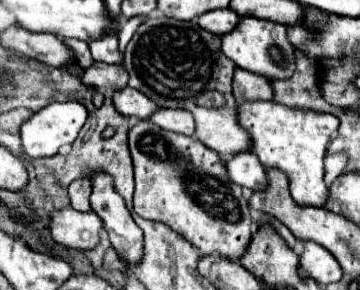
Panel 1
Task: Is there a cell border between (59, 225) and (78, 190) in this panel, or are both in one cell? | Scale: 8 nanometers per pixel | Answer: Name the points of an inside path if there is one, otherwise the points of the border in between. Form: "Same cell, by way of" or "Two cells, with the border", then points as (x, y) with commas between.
Two cells, with the border (69, 205), (71, 206), (71, 208), (74, 208), (76, 211), (79, 212), (90, 212), (91, 210)

